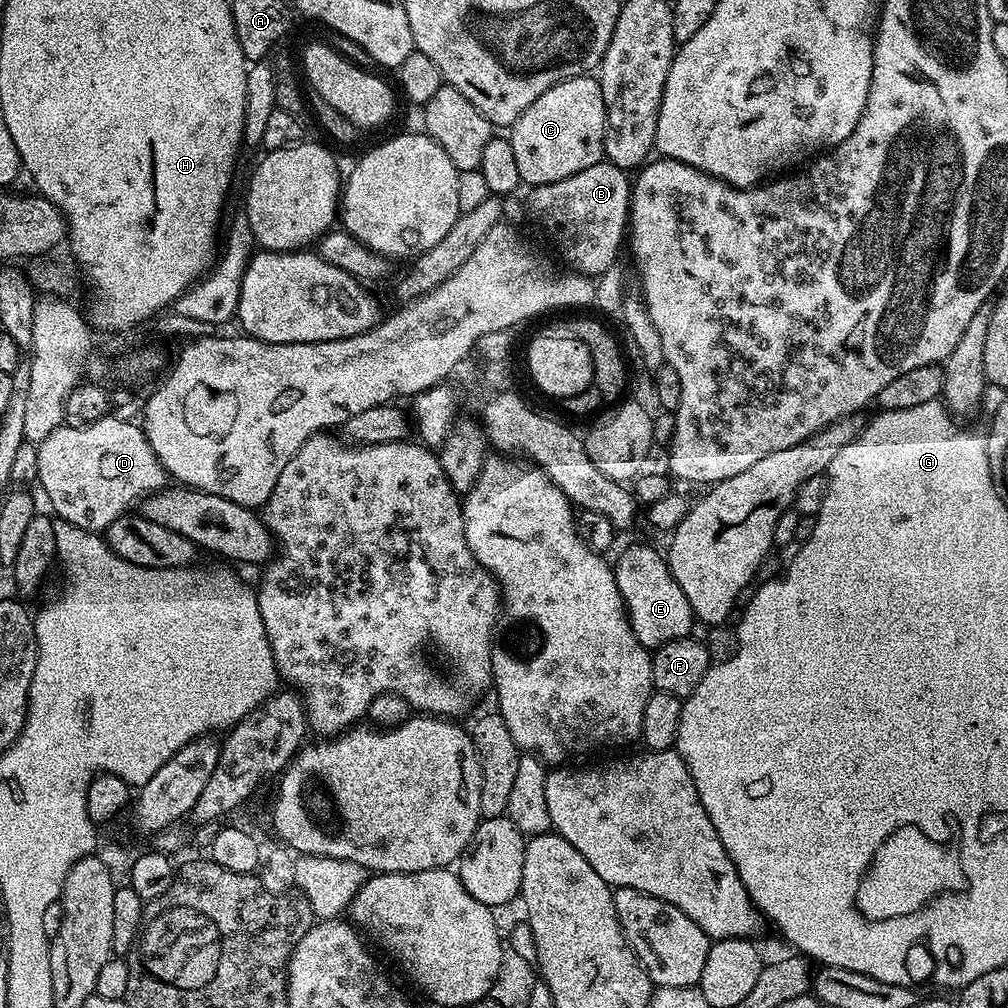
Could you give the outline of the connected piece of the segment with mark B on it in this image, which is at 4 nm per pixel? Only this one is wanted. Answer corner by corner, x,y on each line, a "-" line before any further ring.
601,160
562,182
538,184
528,196
528,212
540,223
556,252
573,272
596,278
617,263
620,247
625,247
628,207
632,201
632,180
623,168

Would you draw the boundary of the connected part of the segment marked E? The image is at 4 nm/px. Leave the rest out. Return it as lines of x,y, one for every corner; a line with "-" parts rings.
632,544
614,560
614,571
628,621
644,648
655,650
666,642
683,640
691,633
688,631
694,625
692,607
686,602
686,594
682,594
682,586
678,586
661,549
659,552
648,544

